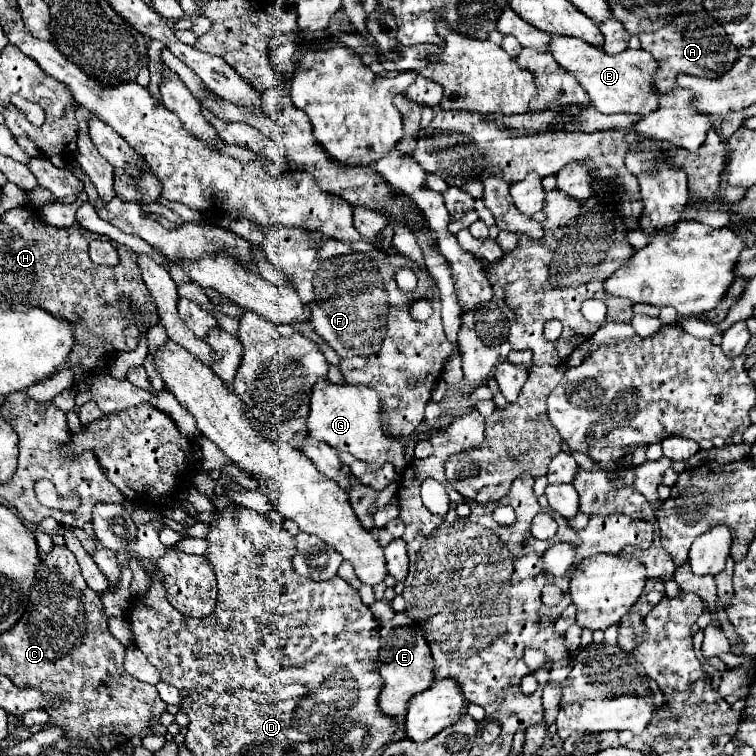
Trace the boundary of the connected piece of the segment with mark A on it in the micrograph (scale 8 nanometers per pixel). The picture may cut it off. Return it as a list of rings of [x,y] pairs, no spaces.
[[[702,5],[692,7],[692,11],[678,15],[668,27],[662,27],[654,33],[640,33],[642,49],[652,53],[658,61],[656,85],[660,93],[672,93],[676,89],[676,77],[680,73],[686,75],[700,75],[708,79],[722,77],[740,57],[738,47],[728,41],[726,31],[718,25]]]

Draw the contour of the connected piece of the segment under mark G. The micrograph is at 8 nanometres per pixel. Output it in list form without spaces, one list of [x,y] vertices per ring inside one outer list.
[[[318,383],[310,395],[310,415],[308,433],[316,441],[322,441],[338,451],[346,451],[356,459],[370,463],[372,469],[382,469],[384,463],[392,463],[398,473],[406,469],[406,441],[388,437],[380,425],[380,405],[378,395],[364,385],[334,385]]]

